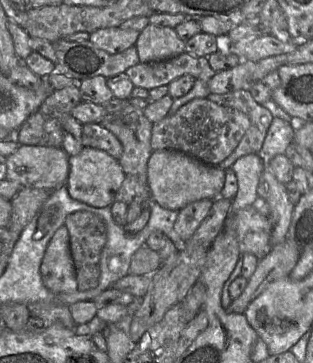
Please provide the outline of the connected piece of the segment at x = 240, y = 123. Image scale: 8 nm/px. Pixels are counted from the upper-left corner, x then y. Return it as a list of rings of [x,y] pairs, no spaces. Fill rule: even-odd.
[[[196,98],[184,104],[172,116],[166,116],[152,126],[151,148],[153,151],[171,149],[190,155],[208,165],[218,165],[238,146],[250,127],[250,119],[243,112],[221,106],[208,98]]]

